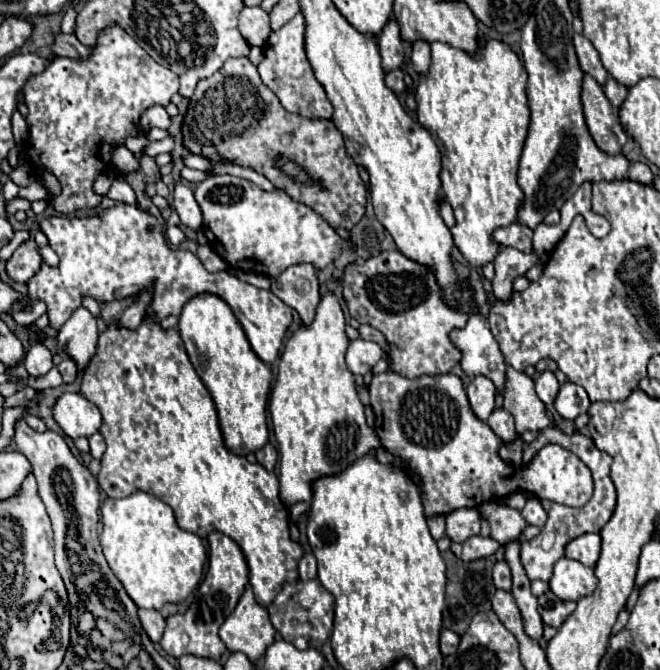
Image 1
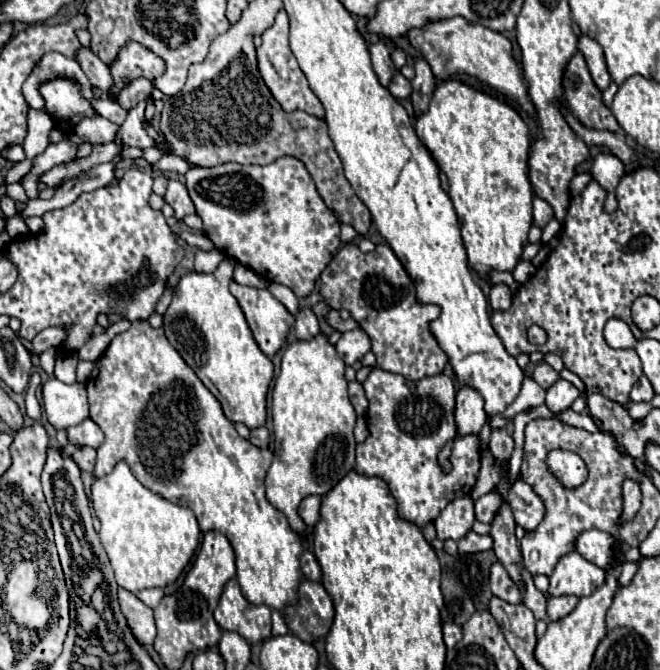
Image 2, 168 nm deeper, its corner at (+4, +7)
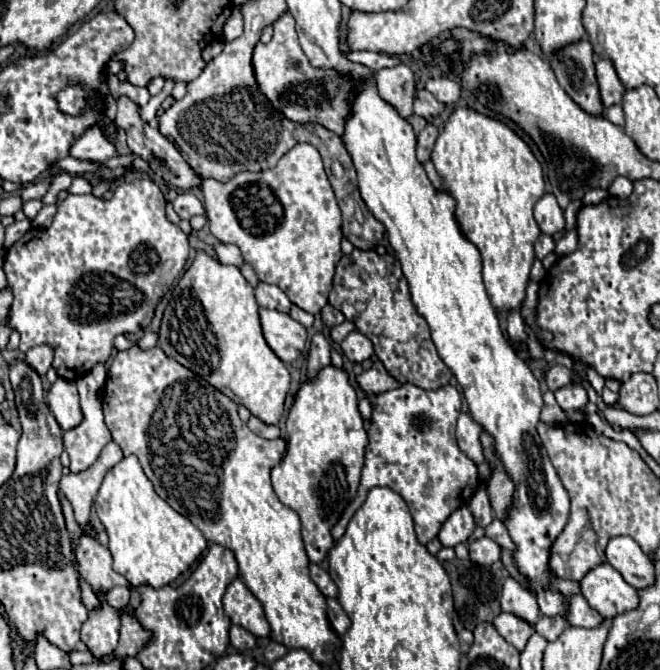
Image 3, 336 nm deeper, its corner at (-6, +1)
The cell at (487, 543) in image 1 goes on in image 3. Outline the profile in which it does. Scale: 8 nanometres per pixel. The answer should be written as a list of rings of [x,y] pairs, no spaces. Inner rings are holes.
[[[481,537],[473,543],[469,543],[467,547],[469,547],[469,553],[471,553],[471,561],[475,561],[479,565],[491,565],[491,563],[499,561],[501,547],[489,537]]]

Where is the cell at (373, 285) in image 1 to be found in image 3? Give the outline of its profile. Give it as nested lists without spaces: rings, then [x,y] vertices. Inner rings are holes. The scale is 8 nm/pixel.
[[[353,249],[351,255],[343,255],[335,271],[329,303],[333,307],[339,307],[345,319],[353,321],[357,331],[371,339],[375,355],[397,381],[411,381],[423,389],[439,389],[451,381],[453,375],[437,355],[427,321],[417,315],[411,303],[409,285],[401,275],[401,263],[397,261],[397,257],[377,255],[375,251],[361,249]],[[357,301],[365,303],[363,311],[355,309]]]

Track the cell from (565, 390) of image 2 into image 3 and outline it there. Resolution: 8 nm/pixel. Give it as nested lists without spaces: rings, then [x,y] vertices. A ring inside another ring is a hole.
[[[567,385],[563,389],[557,389],[555,391],[555,399],[559,403],[559,407],[567,413],[573,413],[577,409],[583,409],[587,405],[587,393],[583,387],[579,385]]]

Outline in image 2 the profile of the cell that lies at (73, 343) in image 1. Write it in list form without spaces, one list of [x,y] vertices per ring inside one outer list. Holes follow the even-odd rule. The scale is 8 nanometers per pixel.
[[[49,327],[49,329],[41,331],[41,333],[37,333],[37,337],[33,339],[35,353],[39,355],[49,347],[57,347],[59,349],[67,339],[67,331],[69,331],[67,327]]]

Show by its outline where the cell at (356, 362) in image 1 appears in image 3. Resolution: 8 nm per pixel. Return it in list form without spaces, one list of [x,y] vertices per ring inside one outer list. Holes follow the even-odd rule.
[[[351,331],[341,343],[341,351],[347,357],[347,361],[361,363],[361,361],[365,361],[365,359],[369,359],[373,355],[373,345],[363,333]]]

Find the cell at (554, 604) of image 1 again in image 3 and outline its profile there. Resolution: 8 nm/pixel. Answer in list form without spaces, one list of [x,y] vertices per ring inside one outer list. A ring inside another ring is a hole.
[[[573,595],[569,601],[567,621],[569,625],[575,625],[575,627],[595,627],[603,623],[603,617],[595,609],[589,607],[583,595]]]

